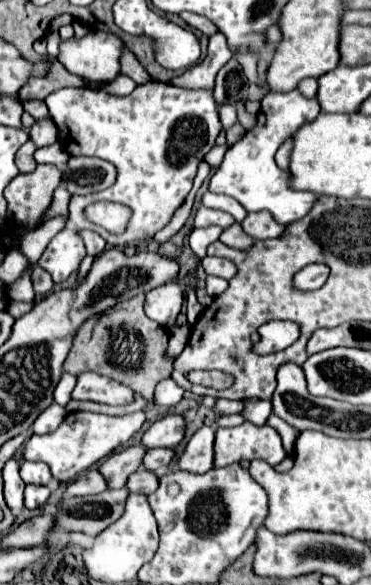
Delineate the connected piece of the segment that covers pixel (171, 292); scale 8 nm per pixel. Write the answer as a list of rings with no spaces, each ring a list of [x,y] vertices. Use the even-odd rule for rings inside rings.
[[[167,282],[145,294],[145,314],[161,326],[173,326],[183,306],[183,290],[175,282]]]

